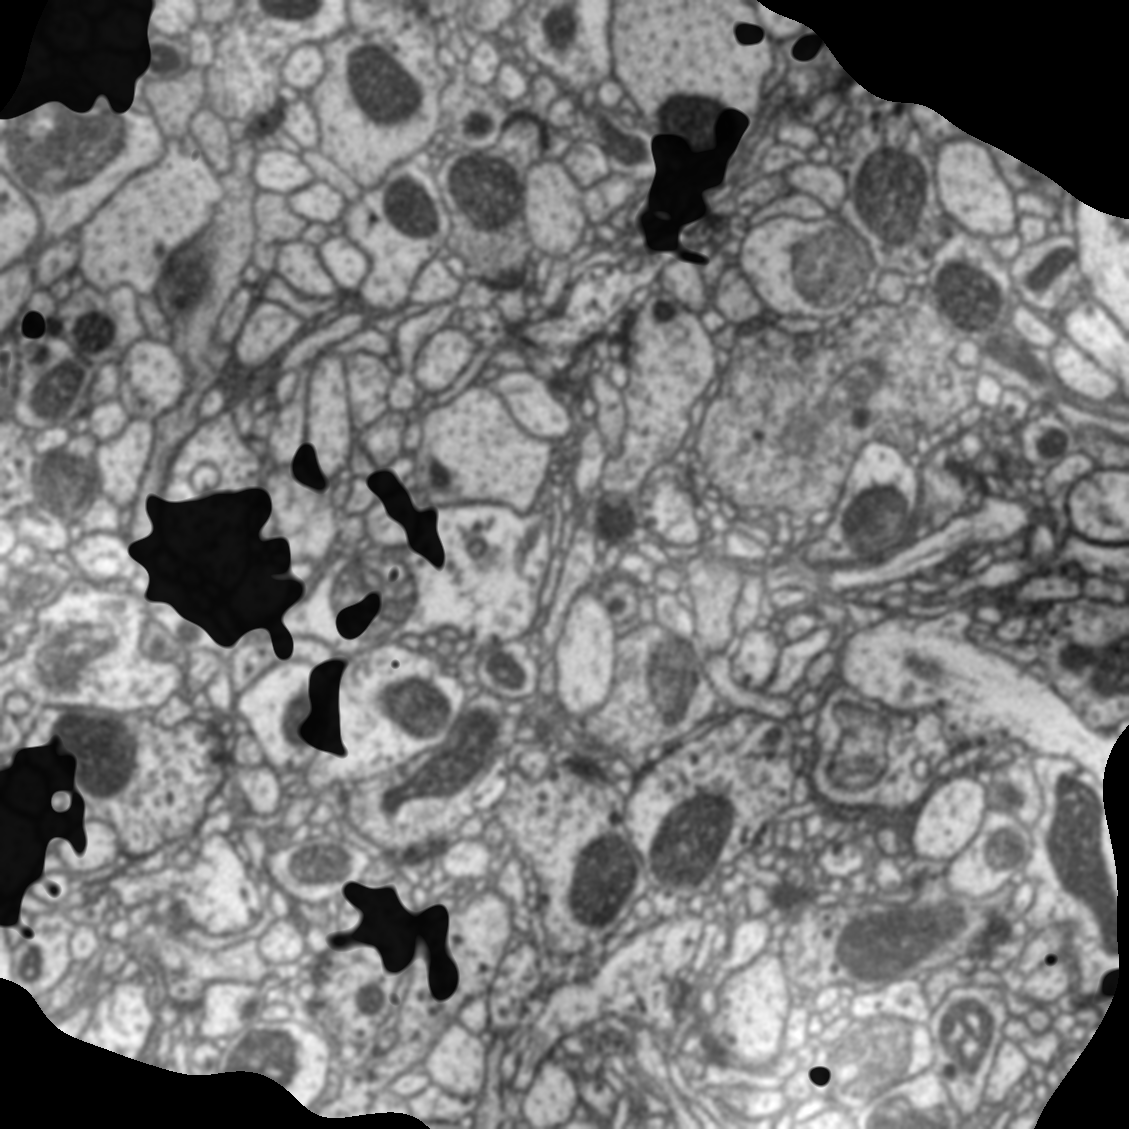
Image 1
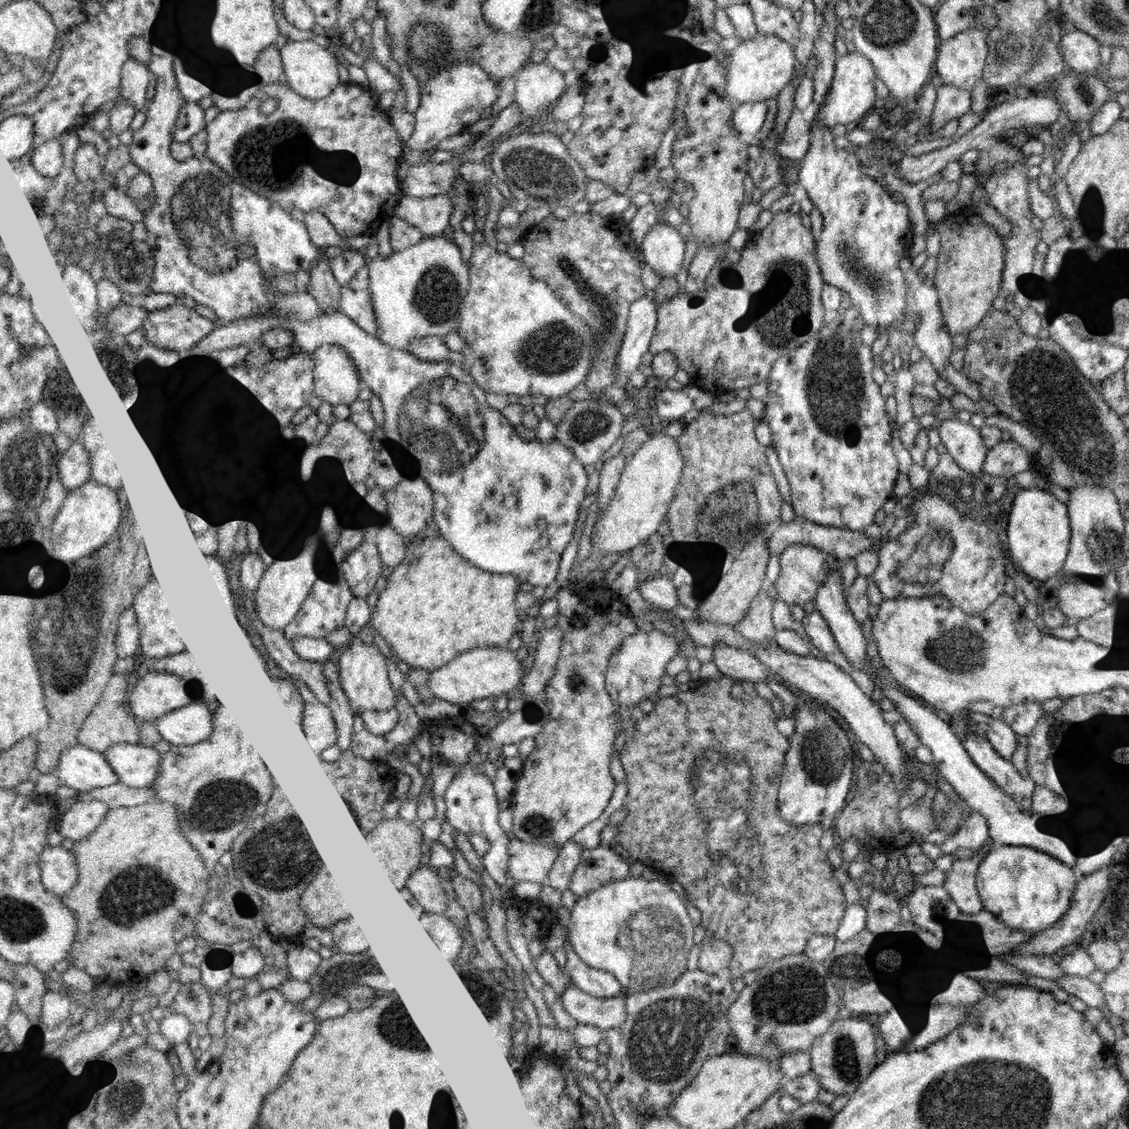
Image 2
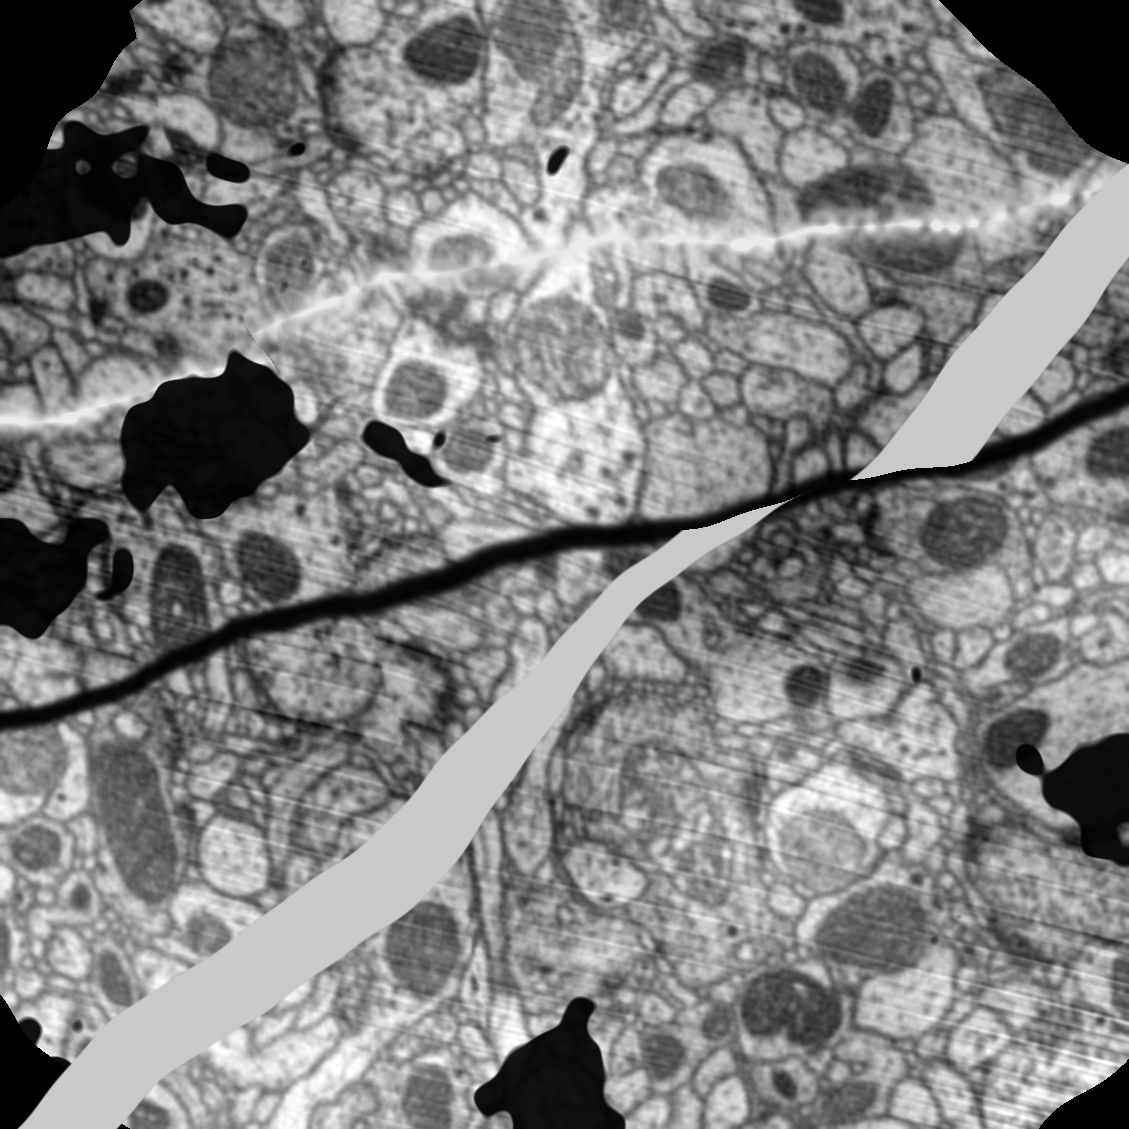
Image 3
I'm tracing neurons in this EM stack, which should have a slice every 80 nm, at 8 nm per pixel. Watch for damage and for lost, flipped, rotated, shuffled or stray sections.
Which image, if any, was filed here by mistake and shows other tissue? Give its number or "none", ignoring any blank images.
none

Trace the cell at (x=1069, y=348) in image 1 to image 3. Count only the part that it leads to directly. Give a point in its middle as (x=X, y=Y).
(x=684, y=1125)

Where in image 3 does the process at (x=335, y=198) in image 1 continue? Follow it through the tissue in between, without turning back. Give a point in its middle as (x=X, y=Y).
(x=1022, y=413)

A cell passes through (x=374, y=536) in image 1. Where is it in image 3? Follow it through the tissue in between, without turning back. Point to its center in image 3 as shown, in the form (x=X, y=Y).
(x=663, y=381)

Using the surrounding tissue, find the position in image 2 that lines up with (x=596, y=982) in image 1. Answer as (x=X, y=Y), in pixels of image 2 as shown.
(x=836, y=206)

